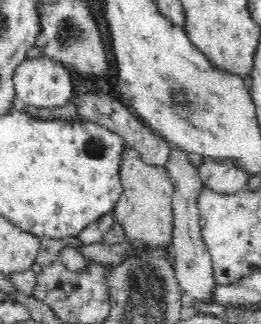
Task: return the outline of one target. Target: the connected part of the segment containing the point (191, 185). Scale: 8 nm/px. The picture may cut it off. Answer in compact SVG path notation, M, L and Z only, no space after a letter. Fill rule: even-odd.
M165 141L170 147L168 159L163 167L173 188L174 237L172 237L170 251L176 261L175 276L182 291L186 291L194 299L203 300L207 298L207 291L214 285L215 280L212 275L211 257L205 246L199 224L199 207L196 197L204 187L202 176L200 176L199 167L192 165L190 153L186 149L183 149L178 143Z

